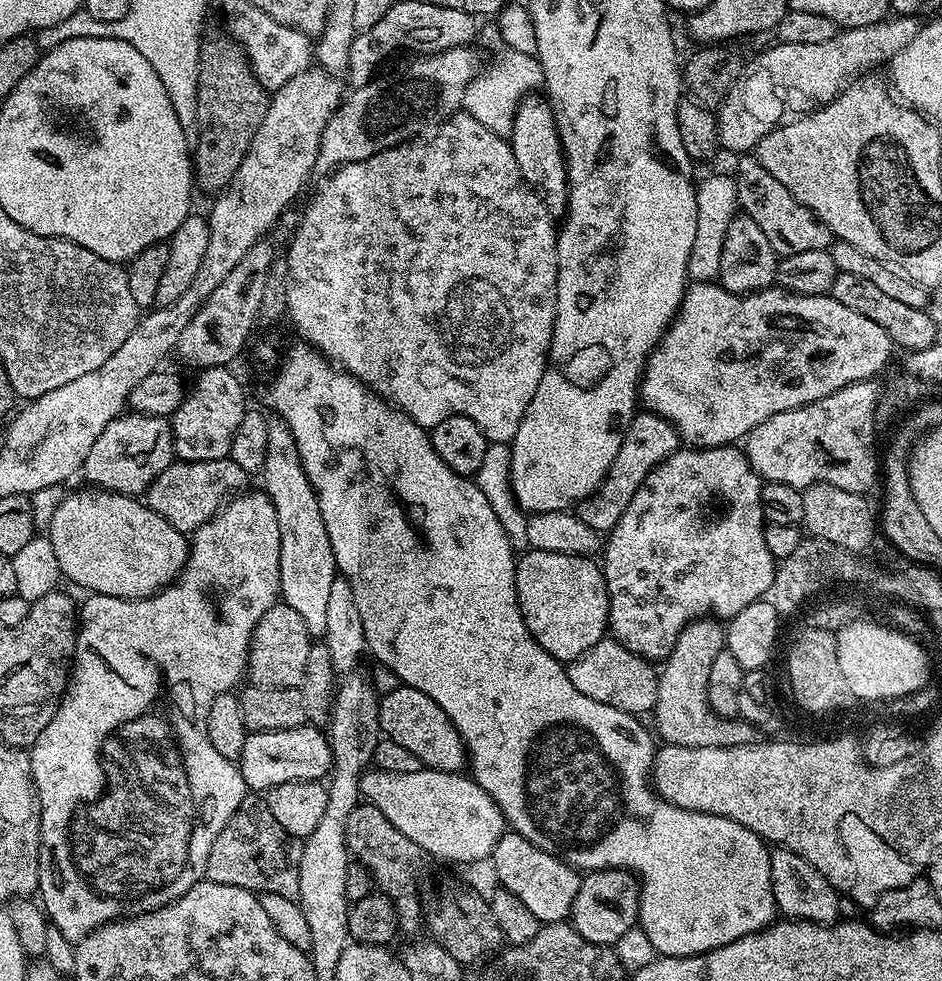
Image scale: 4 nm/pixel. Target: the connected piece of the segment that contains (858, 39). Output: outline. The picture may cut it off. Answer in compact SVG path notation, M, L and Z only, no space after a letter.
M897 15L878 22L874 26L862 26L837 31L836 37L830 42L813 42L798 46L797 44L773 43L773 48L760 52L752 61L743 65L743 71L725 94L718 105L716 112L716 126L720 148L736 152L735 154L748 154L755 149L756 143L773 126L781 123L780 108L788 114L807 114L823 105L830 103L840 95L846 82L861 74L867 73L875 64L887 65L916 37L921 21L915 16Z

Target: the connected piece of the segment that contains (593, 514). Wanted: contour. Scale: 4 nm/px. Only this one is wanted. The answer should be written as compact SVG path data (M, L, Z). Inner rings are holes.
M637 411L636 415L627 421L624 441L622 442L610 470L604 480L591 495L585 495L578 504L580 520L593 528L595 532L607 534L622 518L626 506L630 506L630 498L638 494L638 486L646 482L646 474L658 467L670 454L681 447L680 433L668 420L664 420L654 412Z

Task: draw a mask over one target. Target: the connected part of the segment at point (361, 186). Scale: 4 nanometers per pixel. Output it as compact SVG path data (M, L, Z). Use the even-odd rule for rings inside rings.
M457 110L447 117L439 125L440 128L433 134L432 140L428 140L425 144L416 144L417 142L405 142L397 144L395 148L387 148L366 158L365 160L355 160L349 164L343 164L341 168L337 168L335 172L327 177L328 180L316 192L316 197L308 204L308 209L304 212L304 217L300 220L300 225L296 228L296 233L292 236L292 245L288 248L286 259L289 264L289 280L288 280L288 310L287 319L292 319L292 324L296 327L296 332L304 344L321 352L323 356L327 356L329 360L335 362L343 371L350 373L357 380L367 384L377 396L383 396L389 404L406 413L412 421L418 426L422 426L426 430L430 430L434 426L438 426L438 422L442 422L451 416L465 416L474 422L474 426L478 426L478 430L488 439L489 444L504 443L511 445L514 434L518 434L518 426L522 422L522 414L526 414L526 406L530 406L530 398L534 398L534 390L538 390L538 382L542 382L542 374L544 368L548 364L548 351L552 345L552 331L554 330L554 318L556 317L556 287L558 286L558 254L556 253L556 234L558 231L557 225L554 223L554 218L548 212L541 201L537 192L532 191L522 178L522 174L518 170L518 162L512 153L512 145L505 137L494 134L494 130L486 130L486 126L482 126L482 122L478 122L478 118L474 118L469 112ZM464 190L478 190L484 198L486 208L484 210L460 210L460 196Z

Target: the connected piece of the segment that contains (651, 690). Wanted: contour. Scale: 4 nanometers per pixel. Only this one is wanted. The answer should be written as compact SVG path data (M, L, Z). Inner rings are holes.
M615 638L598 641L590 650L586 650L586 654L571 661L567 669L574 687L586 694L586 698L594 698L594 702L614 706L614 710L629 712L634 717L639 717L640 712L651 713L656 707L657 669L649 661L619 644Z

